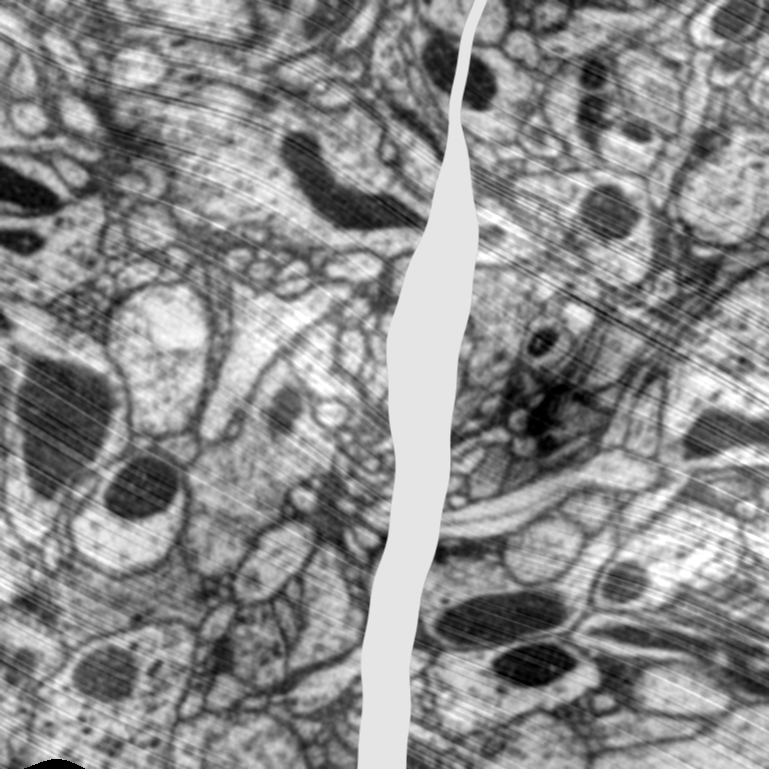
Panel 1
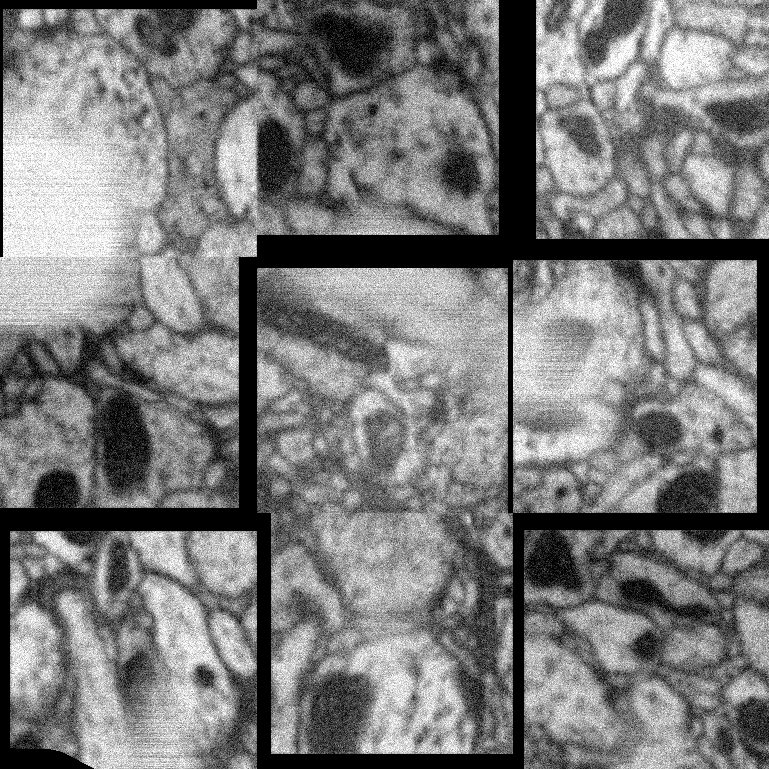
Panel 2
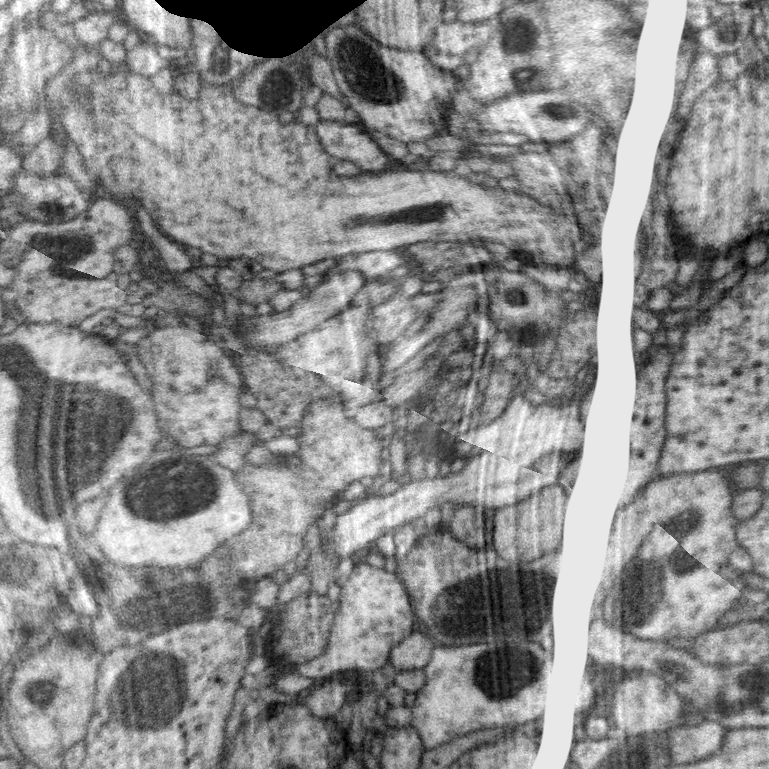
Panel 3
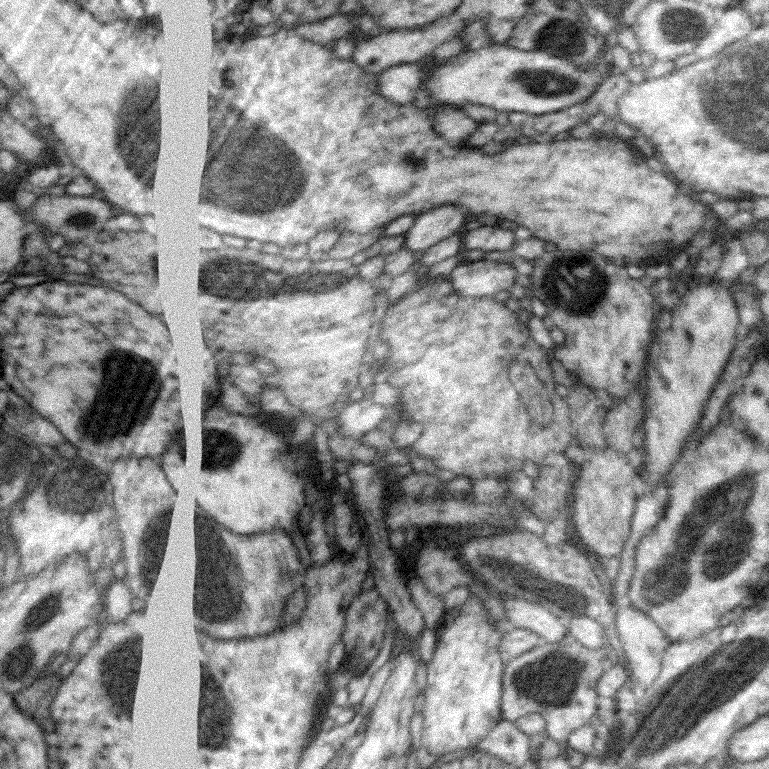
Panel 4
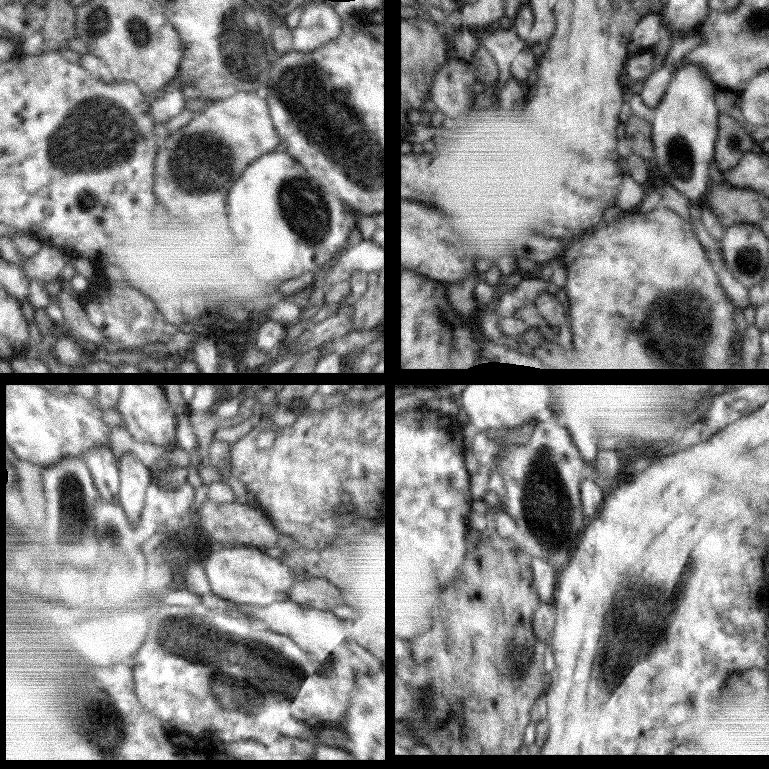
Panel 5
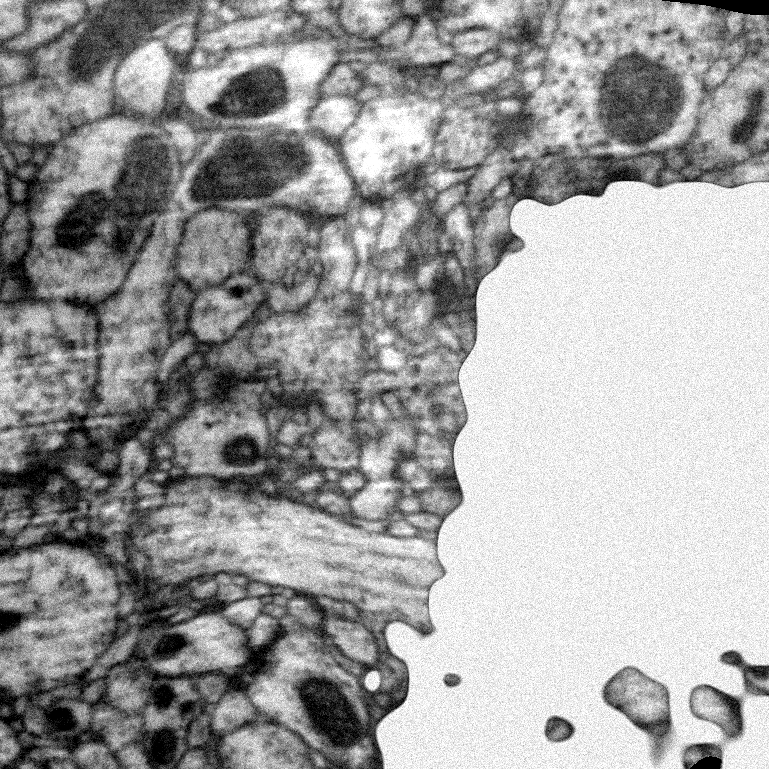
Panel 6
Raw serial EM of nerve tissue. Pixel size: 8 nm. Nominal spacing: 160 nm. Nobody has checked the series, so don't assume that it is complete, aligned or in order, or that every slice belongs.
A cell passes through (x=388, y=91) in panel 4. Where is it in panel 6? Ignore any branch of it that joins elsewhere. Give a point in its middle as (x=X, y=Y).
(x=352, y=639)

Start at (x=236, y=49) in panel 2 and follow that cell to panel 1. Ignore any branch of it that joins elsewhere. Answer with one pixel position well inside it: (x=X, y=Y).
(x=4, y=564)

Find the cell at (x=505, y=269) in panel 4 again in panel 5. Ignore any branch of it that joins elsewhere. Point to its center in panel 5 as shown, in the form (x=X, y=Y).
(x=452, y=93)

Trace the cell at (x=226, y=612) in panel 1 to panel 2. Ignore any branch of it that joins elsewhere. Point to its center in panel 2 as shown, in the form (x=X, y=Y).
(x=149, y=237)

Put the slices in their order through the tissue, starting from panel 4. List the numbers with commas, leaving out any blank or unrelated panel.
4, 5, 6, 3, 1, 2

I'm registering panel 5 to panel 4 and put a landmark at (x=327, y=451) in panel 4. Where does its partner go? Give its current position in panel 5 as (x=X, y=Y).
(x=302, y=329)

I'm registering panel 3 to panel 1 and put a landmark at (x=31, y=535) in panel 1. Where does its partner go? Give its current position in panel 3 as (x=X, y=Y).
(x=40, y=555)

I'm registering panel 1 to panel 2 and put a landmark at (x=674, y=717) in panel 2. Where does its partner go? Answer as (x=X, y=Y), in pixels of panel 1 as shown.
(x=727, y=104)

